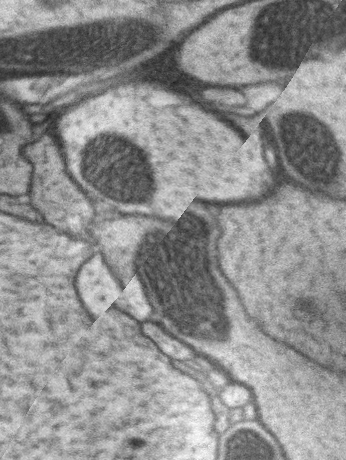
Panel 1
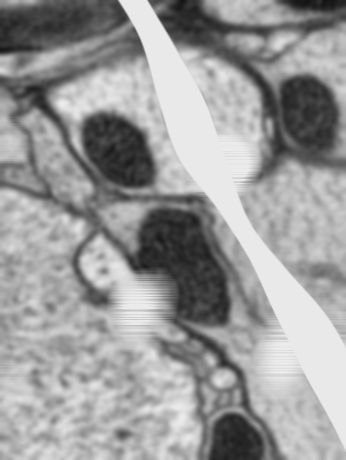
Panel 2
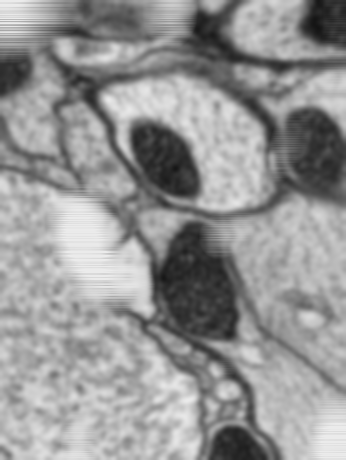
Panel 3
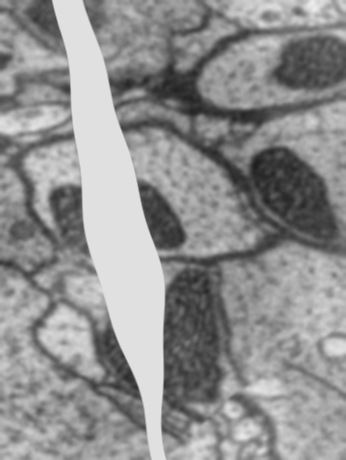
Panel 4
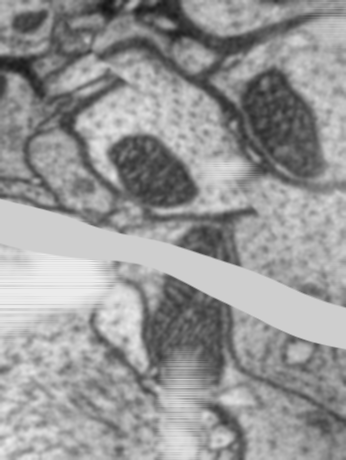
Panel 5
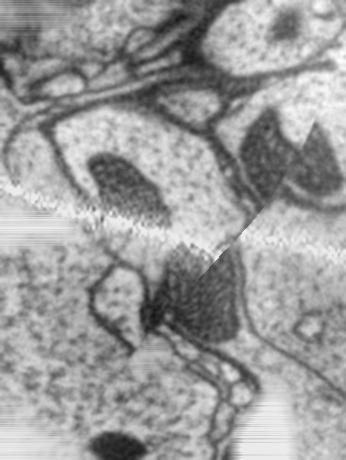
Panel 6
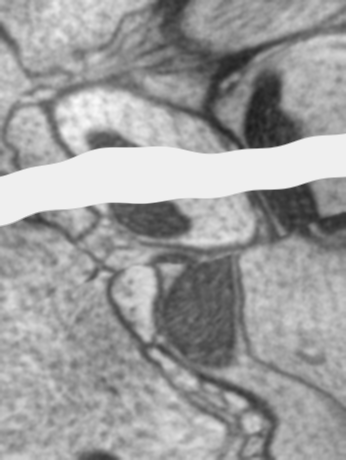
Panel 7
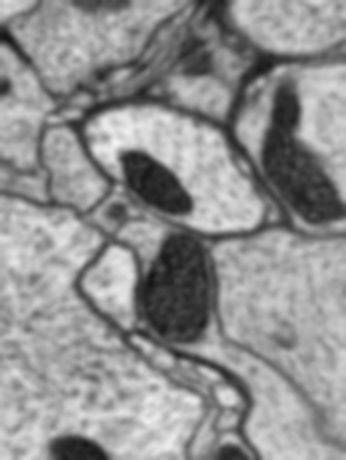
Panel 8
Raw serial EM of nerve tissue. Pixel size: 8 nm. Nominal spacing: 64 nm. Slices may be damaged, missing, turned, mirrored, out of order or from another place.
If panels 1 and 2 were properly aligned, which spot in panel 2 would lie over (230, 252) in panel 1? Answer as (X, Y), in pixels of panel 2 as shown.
(226, 236)

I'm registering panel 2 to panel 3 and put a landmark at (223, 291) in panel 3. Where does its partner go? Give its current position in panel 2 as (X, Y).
(213, 276)

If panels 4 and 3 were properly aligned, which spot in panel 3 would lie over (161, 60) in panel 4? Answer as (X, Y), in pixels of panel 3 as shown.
(192, 7)

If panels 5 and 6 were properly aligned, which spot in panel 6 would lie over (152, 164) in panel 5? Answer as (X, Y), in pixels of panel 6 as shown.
(126, 182)

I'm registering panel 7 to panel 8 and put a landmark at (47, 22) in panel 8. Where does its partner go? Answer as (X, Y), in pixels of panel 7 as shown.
(31, 4)

